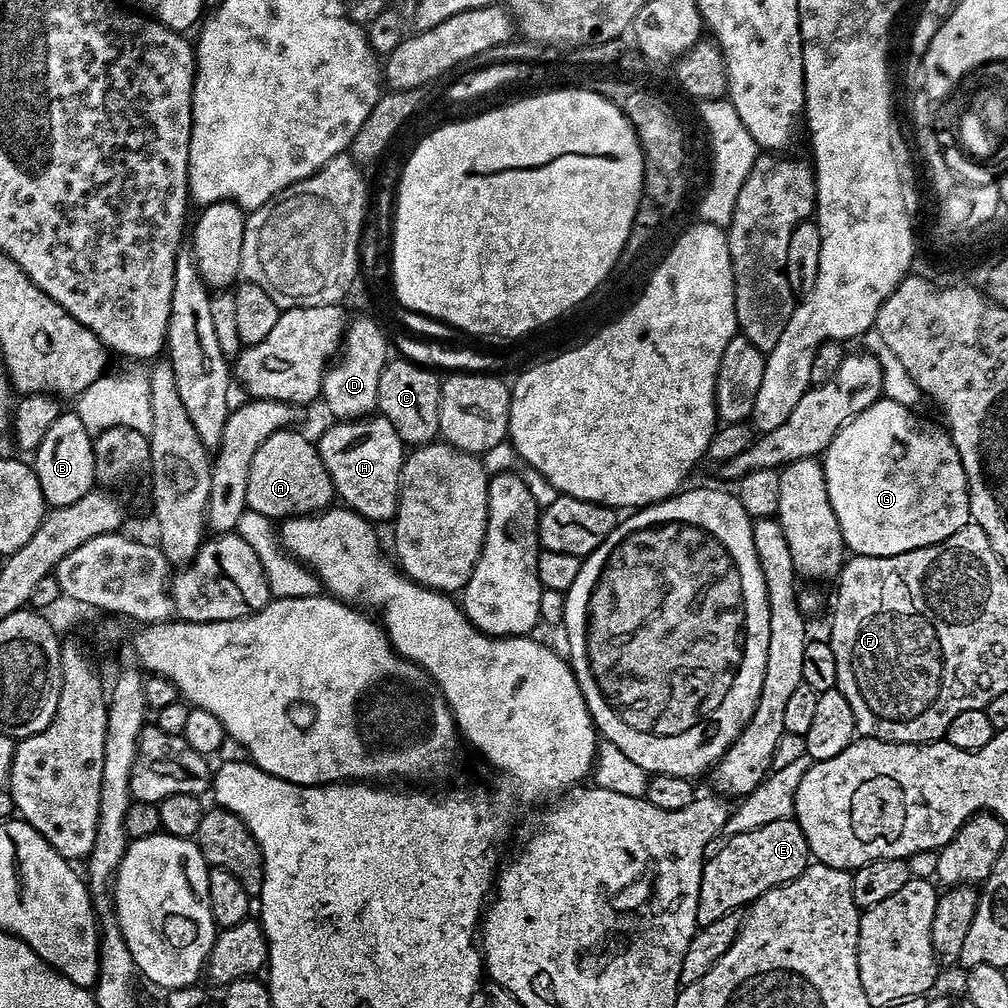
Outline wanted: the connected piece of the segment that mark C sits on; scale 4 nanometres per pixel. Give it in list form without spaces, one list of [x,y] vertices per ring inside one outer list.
[[[405,358],[389,359],[382,370],[382,378],[378,378],[379,415],[385,416],[398,430],[398,438],[406,446],[431,444],[440,436],[440,386],[441,377],[431,367],[416,364]]]

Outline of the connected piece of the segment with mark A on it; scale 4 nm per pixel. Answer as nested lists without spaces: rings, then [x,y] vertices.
[[[300,430],[270,434],[270,438],[258,446],[254,462],[250,462],[250,478],[246,478],[247,511],[267,516],[273,522],[283,522],[290,516],[314,516],[333,507],[337,499],[319,447],[296,431]]]

